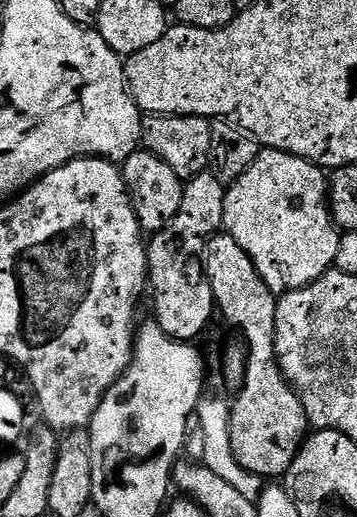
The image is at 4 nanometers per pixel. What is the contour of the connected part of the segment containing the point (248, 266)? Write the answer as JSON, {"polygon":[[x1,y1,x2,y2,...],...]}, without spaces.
{"polygon":[[227,232,210,237,203,248,205,274,211,283,216,308,229,320,233,329,241,332,245,353,245,379,236,390,229,411,231,451,247,471,262,479,284,478,285,472,297,458,297,452,305,444,311,426,303,411,299,395,283,375,275,355,275,311,278,294,272,293,263,283,255,263,235,243]]}

